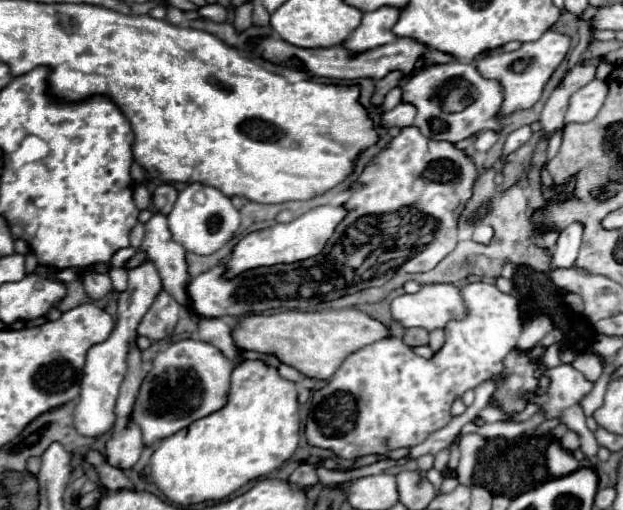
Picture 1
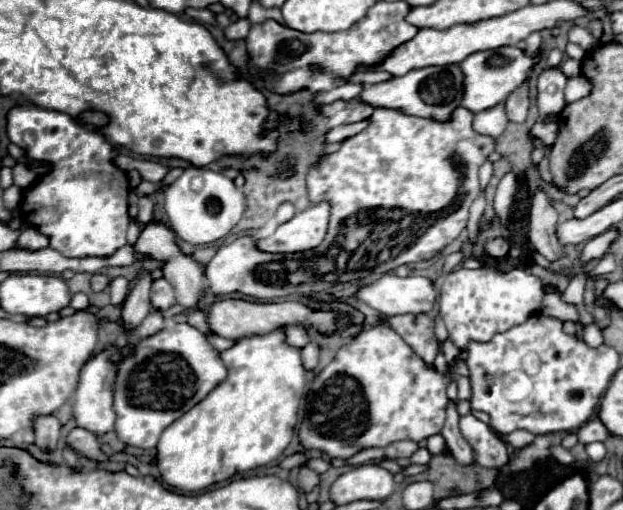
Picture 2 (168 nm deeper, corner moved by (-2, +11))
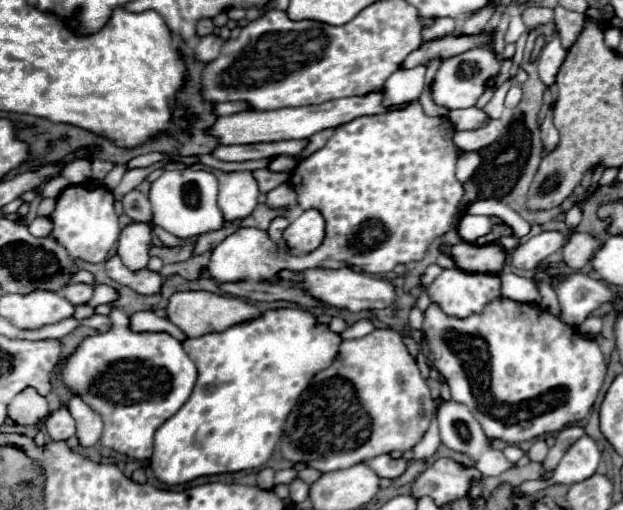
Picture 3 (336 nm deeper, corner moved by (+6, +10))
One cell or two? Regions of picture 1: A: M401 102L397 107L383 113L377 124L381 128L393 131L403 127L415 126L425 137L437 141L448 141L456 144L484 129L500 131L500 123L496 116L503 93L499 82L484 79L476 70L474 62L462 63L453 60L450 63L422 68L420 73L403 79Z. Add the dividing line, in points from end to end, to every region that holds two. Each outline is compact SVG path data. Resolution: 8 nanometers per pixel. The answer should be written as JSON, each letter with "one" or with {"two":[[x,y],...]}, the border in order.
{"A":{"two":[[401,102],[408,102],[414,108],[414,125]]}}

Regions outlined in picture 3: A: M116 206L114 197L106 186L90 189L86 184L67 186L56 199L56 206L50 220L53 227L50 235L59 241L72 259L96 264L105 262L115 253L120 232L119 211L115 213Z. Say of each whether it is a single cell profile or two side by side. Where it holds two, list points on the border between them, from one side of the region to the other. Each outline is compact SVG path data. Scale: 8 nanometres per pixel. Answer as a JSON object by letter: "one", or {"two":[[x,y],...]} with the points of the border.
{"A":"one"}

